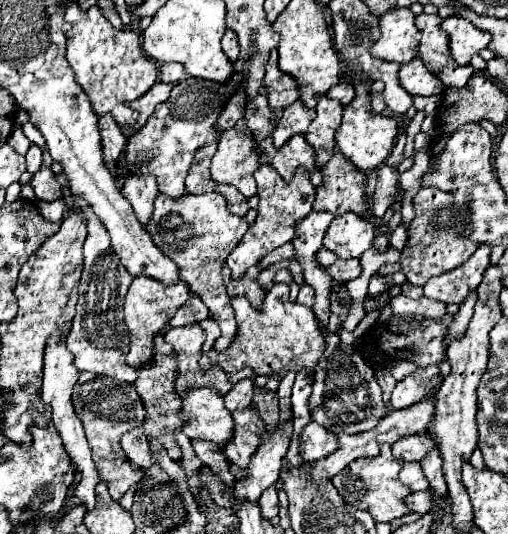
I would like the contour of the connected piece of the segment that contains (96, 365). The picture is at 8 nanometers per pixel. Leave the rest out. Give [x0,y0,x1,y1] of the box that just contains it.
[67,194,139,383]

